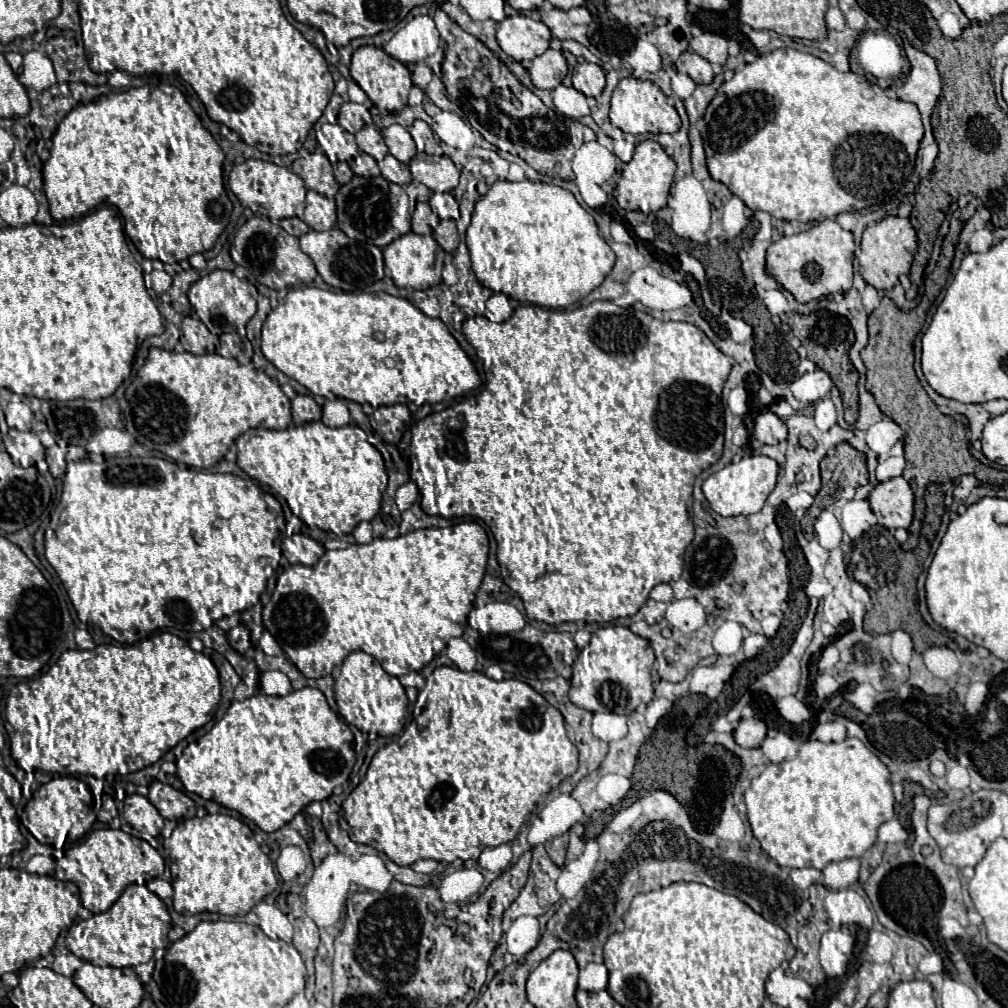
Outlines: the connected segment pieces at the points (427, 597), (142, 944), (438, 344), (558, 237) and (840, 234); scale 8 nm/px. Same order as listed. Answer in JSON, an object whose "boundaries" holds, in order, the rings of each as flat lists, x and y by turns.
{"boundaries":[[[462,521,462,523,456,523,452,527,444,527,444,529,438,529,438,527,416,529,416,531,410,531,406,535,398,535,396,539,382,539,380,537,380,539,374,539,372,543,368,543,368,545,352,543,346,549,326,551,318,559,316,565,310,565,310,567,306,567,306,565,290,565,286,571,282,571,268,605,264,605,262,621,264,621,264,627,274,635,274,639,282,647,284,655,302,671,304,677,320,679,324,675,330,675,332,669,342,665,342,661,352,651,364,651,364,653,372,655,384,667,384,671,388,675,400,677,400,675,406,675,410,671,420,671,424,665,428,665,434,659,434,655,438,655,446,647,446,643,452,637,462,637,464,629,468,627,466,619,468,619,468,613,472,609,474,595,476,595,476,591,478,591,478,587,482,583,482,577,484,577,486,561,488,561,488,537,486,537,486,531,474,521]],[[128,885,120,899,104,913,92,915,70,927,66,935,66,947,80,959,100,967,134,967,148,963,156,949,168,947,168,931,172,929,170,913,166,905,148,891,144,885]],[[307,286,292,288,284,301,268,313,262,325,261,351,278,371,296,379,310,393,326,399,334,399,336,395,356,401,368,416,381,405,400,401,410,401,414,405,450,401,480,385,480,377,472,361,440,319,426,317,410,301,392,297,384,291,345,292]],[[496,181,488,193,476,203,470,227,466,231,466,245,470,251,471,266,478,281,494,291,504,293,514,301,532,303,546,309,568,307,584,299,596,289,614,267,614,251,600,237,594,217,562,187,540,181]],[[822,221,808,231,782,237,766,251,766,273,774,277,798,303,810,303,834,293,848,293,852,287,854,239,836,221]]]}

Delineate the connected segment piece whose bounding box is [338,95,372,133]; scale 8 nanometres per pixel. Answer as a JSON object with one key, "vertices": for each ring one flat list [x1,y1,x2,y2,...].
{"vertices":[[348,95,348,97,348,102,345,102,341,106,338,115,340,115,340,113,346,113,346,117,352,119,354,125,358,125,358,127,356,127,357,133,363,126,365,126,364,123,362,123,362,113,364,113,364,109,370,113,372,102,370,101,370,107,366,107,366,105,362,105,362,103,354,103,354,101,350,101,350,95]]}

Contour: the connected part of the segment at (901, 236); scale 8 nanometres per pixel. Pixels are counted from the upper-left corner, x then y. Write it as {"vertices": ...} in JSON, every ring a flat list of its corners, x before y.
{"vertices":[[886,217,880,223,872,223,866,227,860,241,860,275,864,281,876,289,890,289,898,283,900,275,908,275,910,265,914,261,914,253,918,247,916,231,908,219,902,217]]}

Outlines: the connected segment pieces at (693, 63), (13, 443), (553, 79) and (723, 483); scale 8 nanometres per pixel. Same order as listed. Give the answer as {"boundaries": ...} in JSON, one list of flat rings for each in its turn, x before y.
{"boundaries":[[[684,51,680,55,680,59,676,61,676,71,686,73,696,83,712,83,712,79,714,79,710,63,706,59,702,59,700,55,696,55,694,51]],[[10,429,4,439,4,447,16,465,22,465,24,468,34,465,42,475,48,473,45,449,36,433,30,433,30,431,22,433,22,431]],[[548,49,544,55,538,55,530,69,530,79,534,83,534,87,538,89,554,89,562,83,562,79,566,77,568,73,568,67,566,67,566,59,560,51,554,51,554,49]],[[742,457,738,463,730,463,726,465,722,471,710,475,704,485,704,497,708,499,710,507,720,513,722,517,734,517,734,515,750,515,750,513,758,513,766,501,766,497,770,495,770,491,776,485,776,477,778,477,778,463,770,457]]]}

